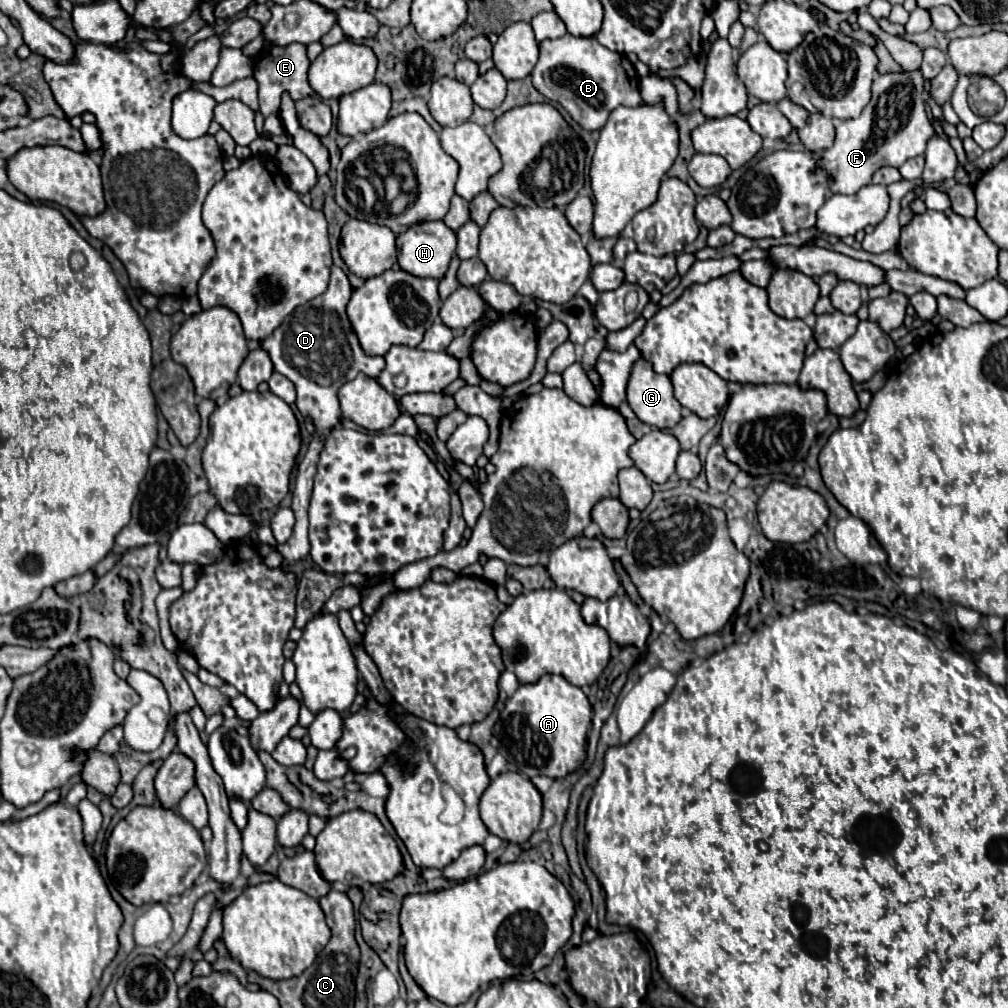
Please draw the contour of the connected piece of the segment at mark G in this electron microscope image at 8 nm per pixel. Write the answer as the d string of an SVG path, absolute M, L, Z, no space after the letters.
M644 358L636 360L628 382L628 404L634 414L660 430L674 428L682 418L682 406L672 394L672 382L664 374L656 374Z

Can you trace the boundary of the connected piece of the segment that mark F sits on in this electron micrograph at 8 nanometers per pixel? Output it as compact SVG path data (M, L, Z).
M922 72L882 74L872 84L872 100L856 120L836 122L834 146L824 150L818 166L832 176L830 192L854 194L868 186L872 174L882 166L900 168L908 158L924 154L926 142L934 136L934 128L924 110L924 76Z

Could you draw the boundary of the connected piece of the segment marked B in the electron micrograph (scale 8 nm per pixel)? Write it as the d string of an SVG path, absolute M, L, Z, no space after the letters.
M564 34L556 40L540 42L540 58L532 70L532 84L542 96L564 106L572 120L590 132L602 130L614 108L642 104L634 66L626 56L598 44L594 36L576 38Z

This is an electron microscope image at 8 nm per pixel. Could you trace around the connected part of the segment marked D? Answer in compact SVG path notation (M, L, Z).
M332 266L328 290L298 306L294 314L290 314L284 324L262 342L262 348L270 354L274 362L274 370L284 374L288 380L296 386L296 406L302 412L304 418L310 418L314 422L316 434L312 436L308 444L308 452L304 460L298 466L296 474L296 488L292 498L292 512L296 516L294 532L288 542L278 544L278 552L282 556L282 568L298 562L304 558L310 550L308 544L308 508L310 508L310 496L312 496L312 484L316 476L316 464L318 456L324 448L324 442L328 434L340 424L340 406L338 406L338 390L342 384L352 380L358 372L364 372L370 378L378 378L378 372L386 366L382 356L366 356L364 350L358 344L358 338L350 326L350 320L346 316L346 304L350 300L352 286L342 272L342 268Z

